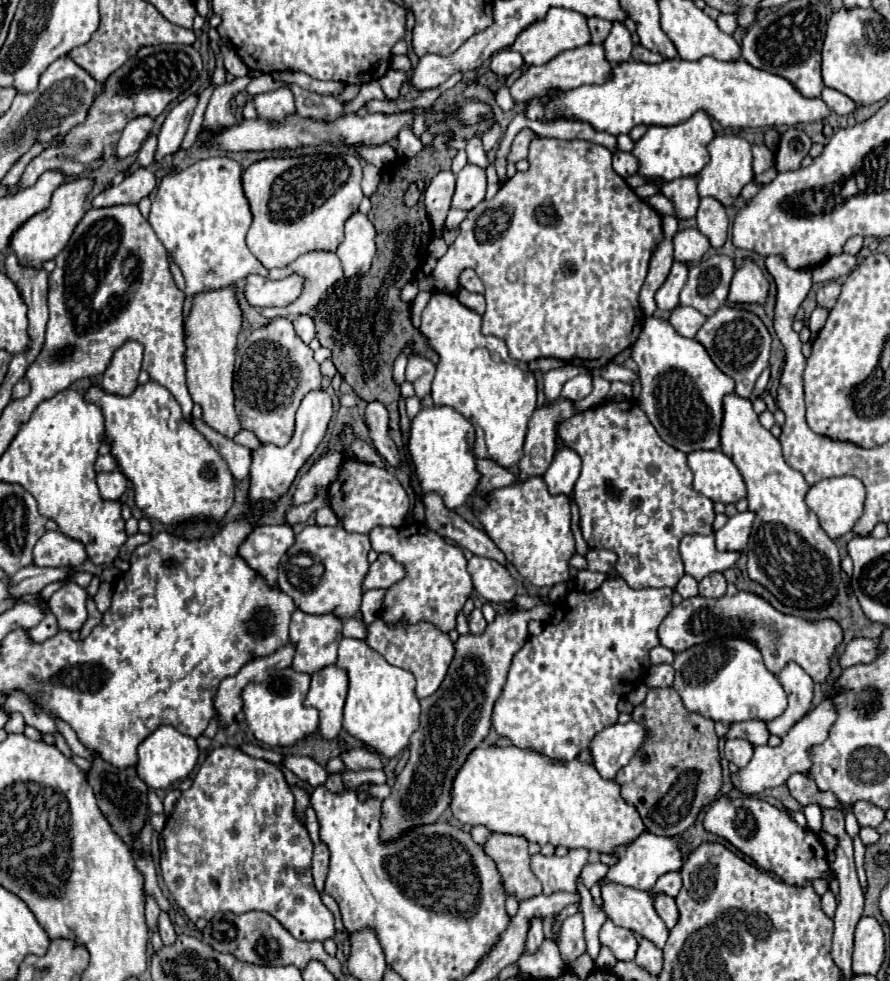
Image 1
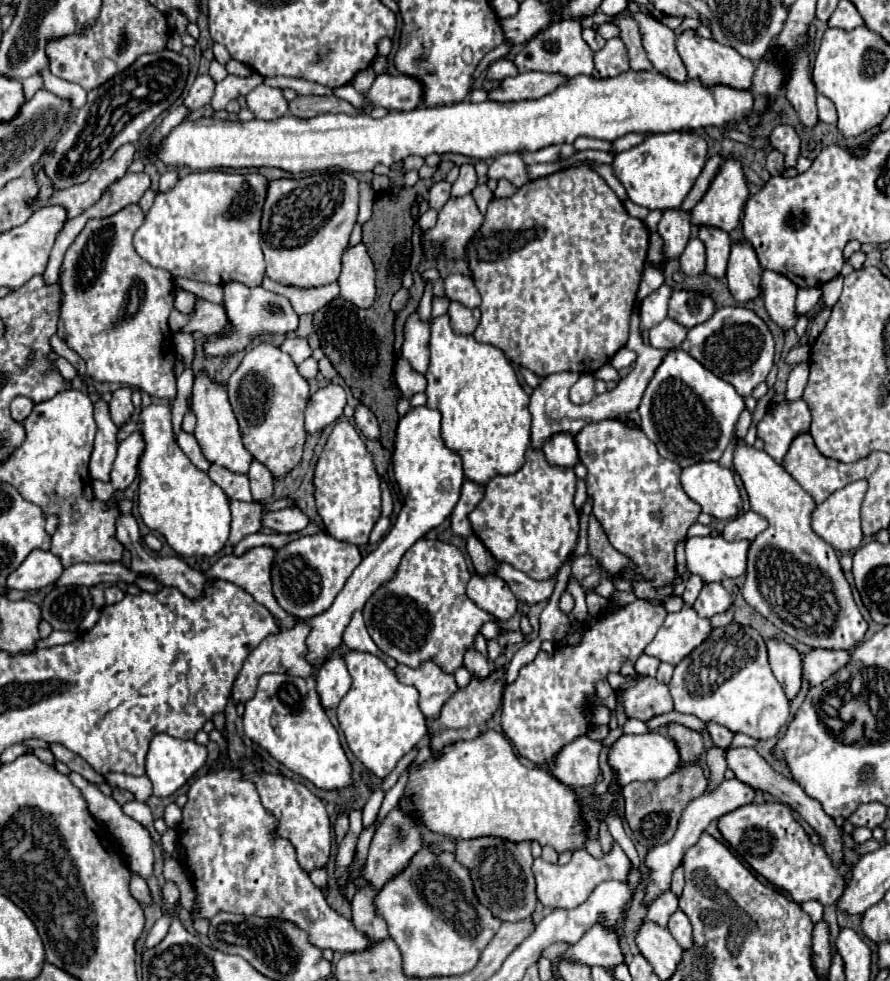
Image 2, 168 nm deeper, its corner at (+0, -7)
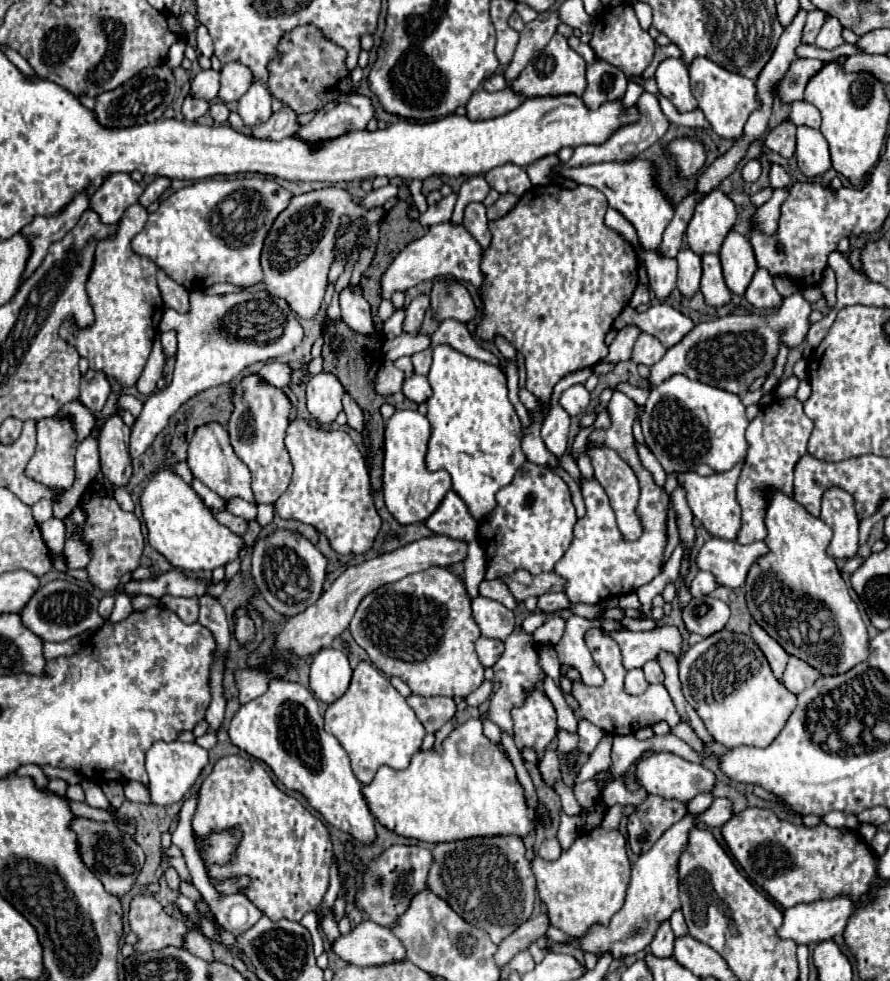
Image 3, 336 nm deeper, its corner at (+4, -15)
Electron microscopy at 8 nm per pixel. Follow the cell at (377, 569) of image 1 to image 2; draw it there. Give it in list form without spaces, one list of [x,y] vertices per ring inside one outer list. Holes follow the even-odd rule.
[[[414,407],[408,411],[406,417],[400,419],[396,431],[396,443],[394,443],[394,477],[404,495],[404,507],[394,527],[384,535],[382,543],[372,553],[368,553],[362,559],[362,563],[354,569],[344,589],[334,599],[332,607],[322,615],[302,621],[310,627],[310,635],[306,639],[308,645],[306,661],[312,667],[322,665],[330,657],[330,653],[342,645],[342,633],[350,623],[352,613],[356,609],[362,609],[366,601],[380,587],[384,587],[388,581],[394,579],[402,555],[420,537],[424,537],[430,529],[438,527],[454,511],[464,483],[464,469],[462,469],[462,457],[454,449],[448,449],[444,445],[440,433],[440,411],[430,407]]]

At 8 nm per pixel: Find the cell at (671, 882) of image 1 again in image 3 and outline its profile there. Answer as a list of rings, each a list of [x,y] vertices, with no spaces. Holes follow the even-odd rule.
[[[662,923],[660,925],[660,931],[656,933],[654,941],[650,943],[650,951],[654,957],[672,957],[674,955],[674,933],[670,929],[670,923]]]

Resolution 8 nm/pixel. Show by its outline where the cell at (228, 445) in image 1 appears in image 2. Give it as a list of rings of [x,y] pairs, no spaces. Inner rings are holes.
[[[210,465],[208,469],[208,475],[210,479],[224,489],[224,493],[230,497],[230,499],[238,499],[238,501],[252,501],[252,493],[250,493],[250,479],[246,473],[234,473],[226,467],[220,467],[220,465]]]

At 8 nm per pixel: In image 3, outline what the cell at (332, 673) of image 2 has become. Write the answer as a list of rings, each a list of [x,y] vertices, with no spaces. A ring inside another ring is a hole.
[[[322,649],[314,655],[310,667],[310,689],[324,703],[340,699],[352,679],[352,667],[346,653],[338,649]]]

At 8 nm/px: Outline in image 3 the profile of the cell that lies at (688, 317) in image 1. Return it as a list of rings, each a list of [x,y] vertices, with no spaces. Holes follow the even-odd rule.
[[[640,333],[636,343],[634,343],[634,349],[632,349],[632,357],[630,361],[634,363],[642,363],[642,365],[654,365],[656,361],[662,359],[662,355],[666,353],[666,347],[658,341],[658,339],[652,339],[652,335],[644,335]]]

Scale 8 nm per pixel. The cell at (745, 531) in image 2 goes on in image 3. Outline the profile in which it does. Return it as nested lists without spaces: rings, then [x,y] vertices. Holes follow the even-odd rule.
[[[796,397],[774,399],[750,421],[746,439],[748,455],[738,477],[738,503],[742,507],[742,529],[736,537],[738,543],[762,541],[766,537],[764,515],[768,507],[768,491],[782,491],[792,497],[794,493],[794,465],[806,455],[806,443],[810,439],[814,423],[804,415],[802,403]]]

